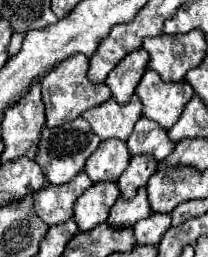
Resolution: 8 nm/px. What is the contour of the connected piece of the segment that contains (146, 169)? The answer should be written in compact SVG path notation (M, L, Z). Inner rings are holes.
M132 156L128 168L118 178L118 188L122 192L122 198L136 196L138 188L146 186L148 178L158 170L158 162L152 160L152 156Z

